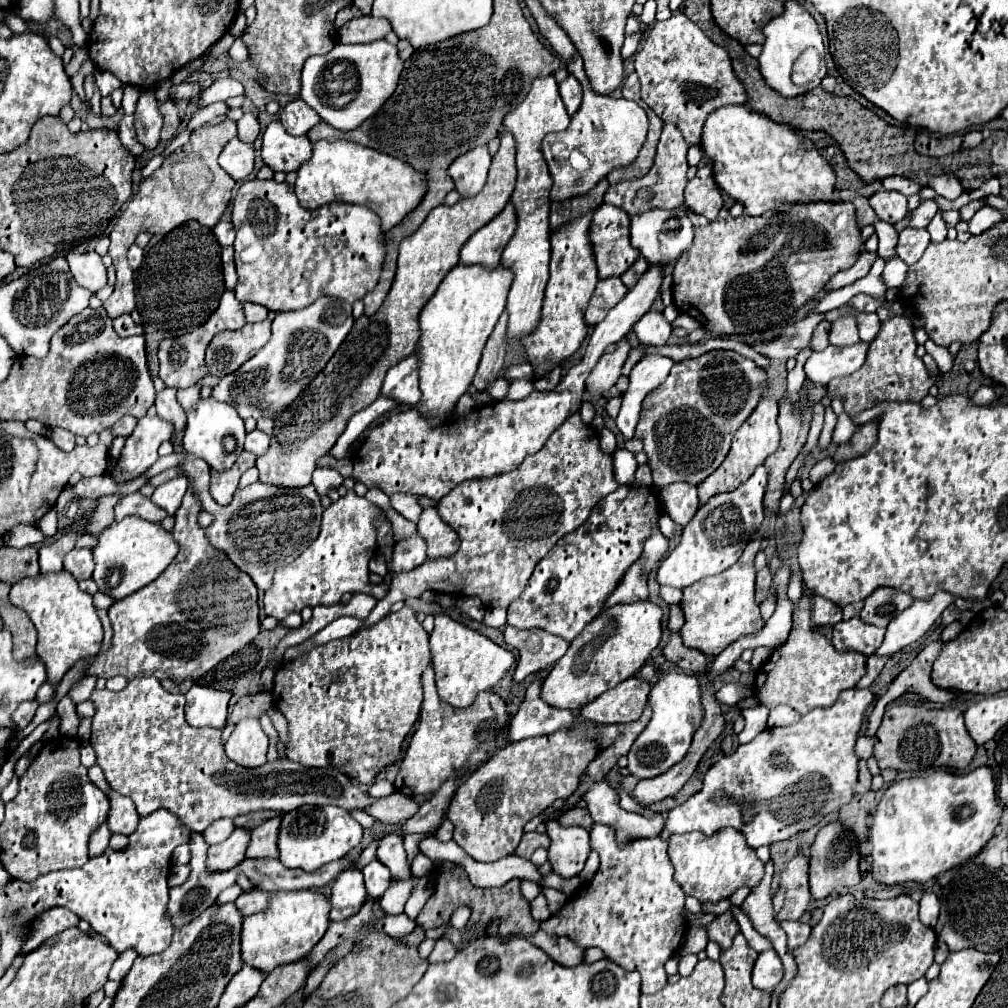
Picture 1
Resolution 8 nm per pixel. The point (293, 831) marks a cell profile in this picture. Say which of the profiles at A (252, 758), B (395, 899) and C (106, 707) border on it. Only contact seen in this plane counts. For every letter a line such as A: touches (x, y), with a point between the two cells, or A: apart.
A: apart
B: apart
C: touches (318, 805)

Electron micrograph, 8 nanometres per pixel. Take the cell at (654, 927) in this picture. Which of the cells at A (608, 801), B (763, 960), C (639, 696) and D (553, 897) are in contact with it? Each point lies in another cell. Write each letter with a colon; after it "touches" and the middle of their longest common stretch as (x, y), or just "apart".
A: touches (629, 840)
B: apart
C: apart
D: touches (560, 909)

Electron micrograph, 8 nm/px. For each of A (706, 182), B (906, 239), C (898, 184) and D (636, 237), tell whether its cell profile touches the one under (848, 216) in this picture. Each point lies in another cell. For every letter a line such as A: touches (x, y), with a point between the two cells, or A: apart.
A: touches (703, 215)
B: apart
C: apart
D: touches (693, 234)

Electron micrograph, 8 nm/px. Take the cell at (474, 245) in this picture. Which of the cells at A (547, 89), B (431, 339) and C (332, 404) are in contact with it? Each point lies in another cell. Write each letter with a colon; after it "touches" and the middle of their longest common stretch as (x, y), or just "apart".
A: touches (513, 232)
B: touches (478, 265)
C: touches (477, 230)

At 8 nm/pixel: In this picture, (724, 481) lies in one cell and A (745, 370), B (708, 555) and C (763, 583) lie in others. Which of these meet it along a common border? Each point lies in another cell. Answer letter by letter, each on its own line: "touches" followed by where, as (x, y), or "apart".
A: touches (731, 440)
B: touches (736, 487)
C: apart

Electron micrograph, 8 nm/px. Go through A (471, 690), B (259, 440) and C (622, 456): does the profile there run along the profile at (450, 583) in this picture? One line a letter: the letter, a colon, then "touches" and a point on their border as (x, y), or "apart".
A: apart
B: apart
C: touches (613, 470)

